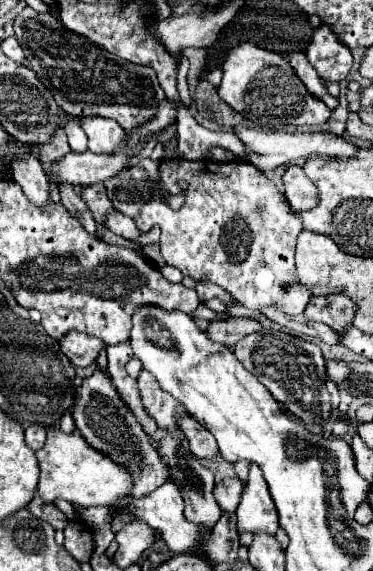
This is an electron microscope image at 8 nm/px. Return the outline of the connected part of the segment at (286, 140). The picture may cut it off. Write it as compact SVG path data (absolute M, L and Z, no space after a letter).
M237 125L235 127L235 135L249 147L251 155L249 155L249 163L253 163L257 169L267 171L267 169L275 169L279 165L287 165L297 157L311 157L311 155L329 155L329 157L337 157L337 159L345 159L345 157L353 157L353 153L357 151L357 147L349 141L345 141L339 135L331 135L331 133L263 133L245 125Z

